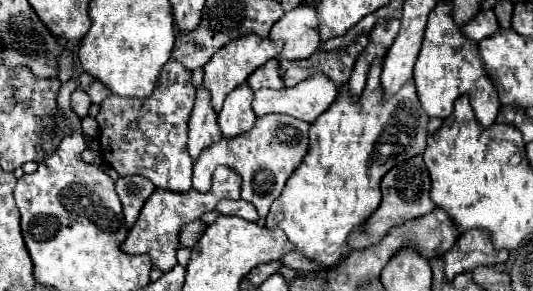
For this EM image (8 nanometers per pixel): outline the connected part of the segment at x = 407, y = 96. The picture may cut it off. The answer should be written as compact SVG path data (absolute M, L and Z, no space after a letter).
M375 60L367 74L367 86L359 100L351 100L347 94L347 86L339 90L337 100L331 104L331 108L317 118L309 128L309 150L301 162L301 166L295 170L295 174L285 184L283 194L273 202L269 214L267 214L267 228L281 228L289 242L295 246L295 252L319 262L323 270L331 268L337 260L345 258L349 254L349 234L363 226L371 218L371 214L377 210L381 202L381 190L379 182L385 176L389 168L395 166L395 158L409 158L423 154L425 150L425 138L427 138L427 122L429 118L419 106L415 84L405 84L395 96L391 96L387 102L381 102L383 90L379 84L381 74L381 60Z

